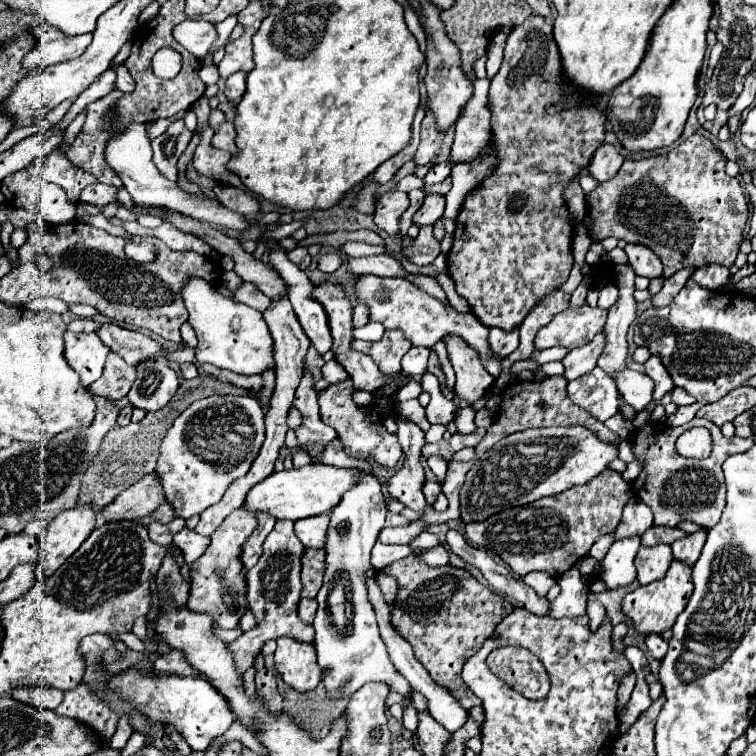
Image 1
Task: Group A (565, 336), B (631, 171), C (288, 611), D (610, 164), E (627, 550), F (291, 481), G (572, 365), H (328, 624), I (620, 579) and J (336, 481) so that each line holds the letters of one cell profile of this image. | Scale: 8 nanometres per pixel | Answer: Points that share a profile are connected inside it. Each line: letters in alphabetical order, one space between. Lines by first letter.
A
B
C
D
E I
F J
G
H

